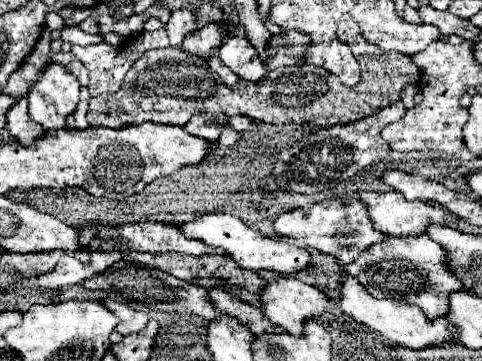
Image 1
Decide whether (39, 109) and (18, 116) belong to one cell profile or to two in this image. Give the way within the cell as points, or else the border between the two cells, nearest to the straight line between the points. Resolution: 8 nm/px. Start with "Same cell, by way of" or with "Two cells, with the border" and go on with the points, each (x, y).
Two cells, with the border (26, 98), (29, 104), (30, 118), (36, 124), (39, 124), (39, 127), (42, 127), (45, 133)

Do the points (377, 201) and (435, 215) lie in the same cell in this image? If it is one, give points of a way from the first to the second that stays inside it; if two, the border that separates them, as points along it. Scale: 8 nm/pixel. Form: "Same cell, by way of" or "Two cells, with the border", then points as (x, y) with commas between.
Same cell, by way of (406, 212)

